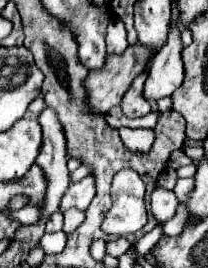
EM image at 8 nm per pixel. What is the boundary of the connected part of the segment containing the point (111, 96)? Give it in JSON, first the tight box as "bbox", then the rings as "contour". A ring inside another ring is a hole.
{"bbox":[83,44,153,114],"contour":[[[135,44],[119,56],[107,56],[103,68],[89,70],[83,84],[87,90],[85,102],[89,112],[105,114],[113,106],[119,106],[127,86],[131,86],[133,78],[147,68],[153,54],[153,50]]]}

